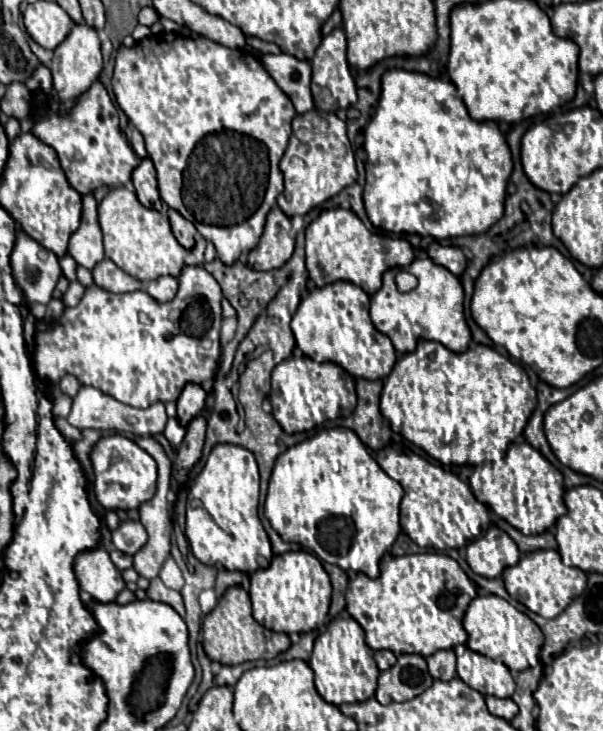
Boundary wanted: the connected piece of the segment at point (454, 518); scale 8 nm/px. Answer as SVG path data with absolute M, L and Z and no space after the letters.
M384 446L376 452L376 462L380 468L394 480L398 480L404 488L400 524L404 532L424 548L460 548L466 546L476 536L484 534L490 526L488 508L478 502L466 482L462 482L456 474L436 466L416 454L396 452L390 446Z

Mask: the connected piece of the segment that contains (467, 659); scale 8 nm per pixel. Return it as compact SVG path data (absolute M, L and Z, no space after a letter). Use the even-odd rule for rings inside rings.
M456 646L454 650L458 656L458 676L468 686L480 694L492 694L498 698L510 698L514 694L510 670L500 660L492 660L466 646Z

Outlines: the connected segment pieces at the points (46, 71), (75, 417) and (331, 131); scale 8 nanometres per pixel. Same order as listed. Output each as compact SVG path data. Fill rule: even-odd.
M38 64L38 68L34 70L34 74L26 80L26 86L34 92L34 90L46 90L46 94L52 90L52 72L48 66Z
M82 386L78 390L78 394L74 396L74 402L72 402L70 416L68 416L68 422L80 430L84 430L84 428L116 430L116 432L132 432L136 436L146 436L146 434L154 436L158 432L164 432L166 420L168 420L168 416L164 412L162 402L156 402L154 406L140 410L140 408L132 408L128 404L118 402L116 398L112 398L110 394L104 394L102 390L94 388L94 386Z
M312 110L304 116L296 116L292 122L292 136L288 148L280 160L284 174L284 190L278 196L278 206L288 214L306 214L314 206L338 194L344 186L356 182L354 152L346 136L346 124L336 114Z

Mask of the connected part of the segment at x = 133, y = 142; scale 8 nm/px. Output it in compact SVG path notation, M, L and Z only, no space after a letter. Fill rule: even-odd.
M130 130L128 134L128 140L130 140L130 146L134 148L134 152L138 154L138 158L146 158L148 152L144 148L144 140L142 140L142 134L138 130Z

